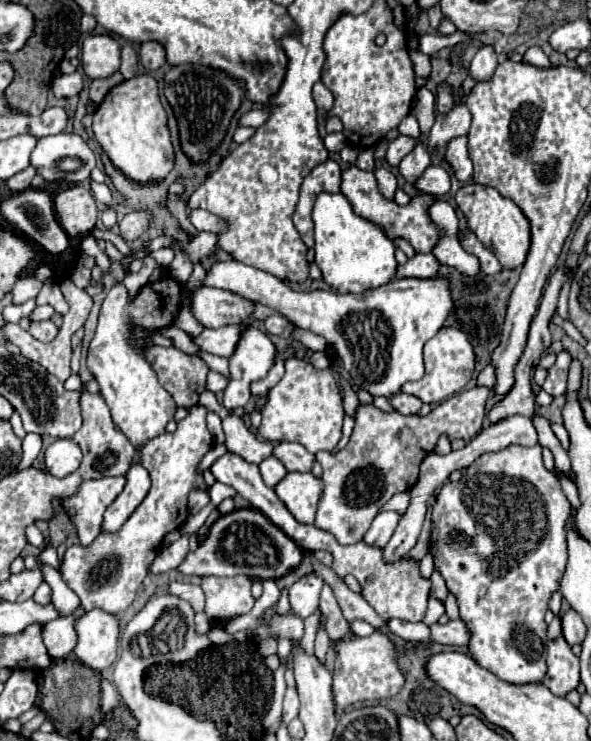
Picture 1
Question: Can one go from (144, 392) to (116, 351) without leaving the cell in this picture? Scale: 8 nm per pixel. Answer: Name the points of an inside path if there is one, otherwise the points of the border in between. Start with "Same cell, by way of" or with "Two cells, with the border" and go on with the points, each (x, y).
Same cell, by way of (125, 372)

